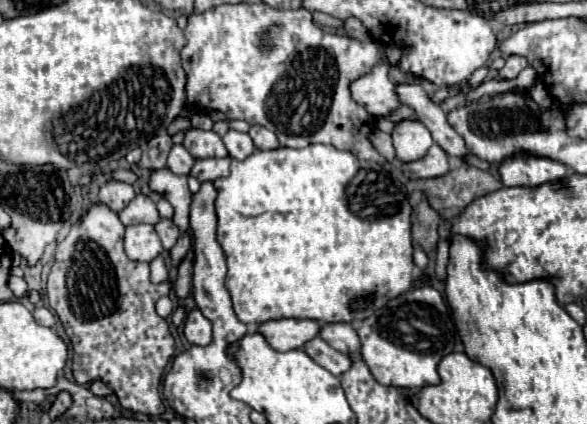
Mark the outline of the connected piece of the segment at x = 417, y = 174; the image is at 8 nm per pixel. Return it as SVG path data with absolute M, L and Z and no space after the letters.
M433 145L421 161L411 161L409 165L401 163L401 173L409 179L429 179L429 177L439 177L449 171L449 161L447 153L439 147Z

